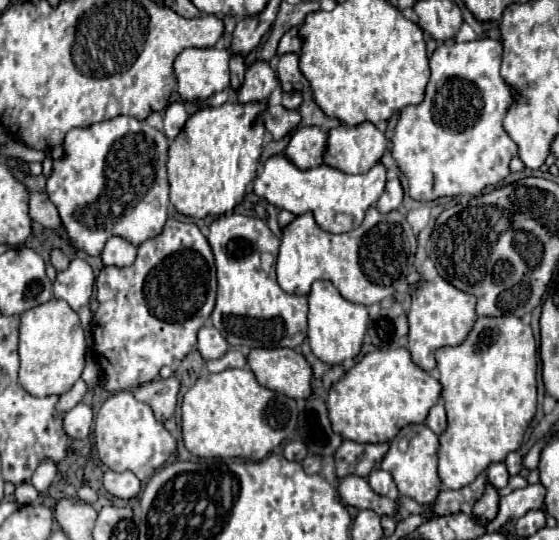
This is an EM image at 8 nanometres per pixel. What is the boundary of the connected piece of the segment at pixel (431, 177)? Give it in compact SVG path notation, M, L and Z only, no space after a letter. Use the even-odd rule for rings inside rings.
M475 39L471 43L445 41L429 59L431 79L425 99L401 111L401 119L391 139L391 155L409 181L409 195L415 201L433 201L437 197L477 195L485 187L499 183L509 175L509 161L517 155L517 145L503 129L503 117L513 103L513 89L499 75L503 47L495 39Z

